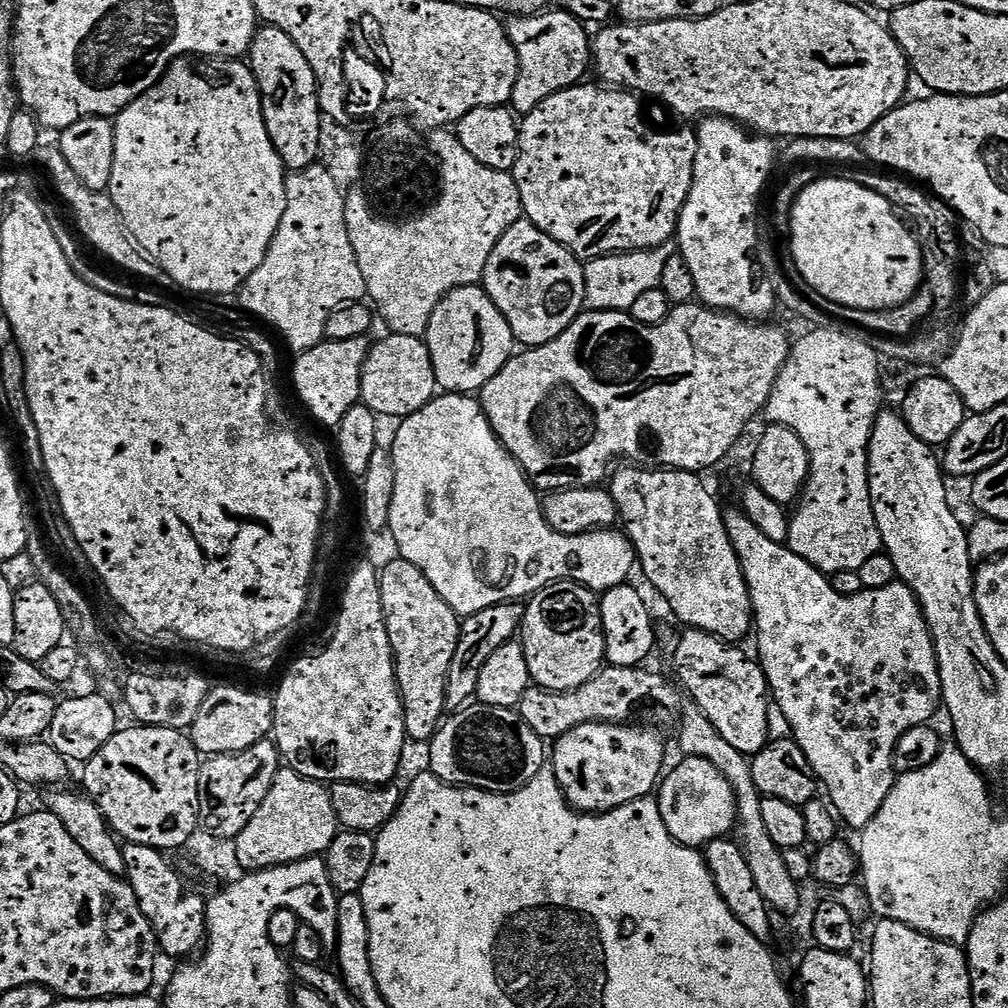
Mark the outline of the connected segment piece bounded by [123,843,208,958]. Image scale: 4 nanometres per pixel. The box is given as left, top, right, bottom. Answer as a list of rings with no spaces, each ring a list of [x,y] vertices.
[[[125,843],[123,845],[123,852],[125,856],[125,870],[126,870],[126,879],[129,884],[131,884],[132,889],[134,890],[134,894],[138,898],[138,902],[142,906],[142,914],[146,914],[146,918],[150,923],[152,924],[152,929],[156,932],[156,943],[158,945],[159,951],[161,953],[164,952],[168,956],[184,956],[180,958],[188,958],[191,957],[193,954],[199,953],[201,949],[203,949],[205,943],[206,943],[206,937],[208,935],[207,932],[207,910],[206,910],[206,900],[205,897],[200,897],[198,893],[195,892],[194,889],[191,888],[190,885],[187,884],[186,881],[183,880],[182,877],[179,876],[178,873],[175,872],[174,869],[171,868],[170,865],[168,865],[168,860],[163,851],[158,848],[151,848],[150,846],[142,846],[141,844],[130,844]]]

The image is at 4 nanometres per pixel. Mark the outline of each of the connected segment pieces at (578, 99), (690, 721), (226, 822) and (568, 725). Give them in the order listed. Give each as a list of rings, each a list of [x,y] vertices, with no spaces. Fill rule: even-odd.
[[[581,82],[575,88],[567,88],[546,98],[546,102],[542,102],[533,112],[527,113],[519,121],[520,153],[516,159],[516,167],[511,173],[518,182],[518,194],[522,194],[524,216],[531,220],[535,228],[542,229],[546,235],[557,240],[562,247],[568,248],[584,262],[596,260],[599,256],[610,256],[614,252],[637,252],[643,248],[656,248],[659,244],[667,244],[675,237],[682,206],[690,194],[690,186],[694,178],[696,133],[691,127],[680,128],[677,132],[655,132],[644,121],[644,116],[640,113],[640,104],[636,101],[639,99],[633,93],[615,86],[588,83]]]
[[[695,706],[683,709],[684,717],[680,720],[680,748],[684,756],[697,756],[706,758],[730,782],[736,799],[736,826],[734,829],[735,839],[744,850],[746,862],[750,862],[750,874],[754,874],[754,886],[762,890],[762,898],[768,903],[769,908],[784,911],[789,917],[795,917],[795,912],[800,908],[801,885],[794,878],[790,878],[790,870],[786,870],[786,862],[781,849],[774,846],[770,833],[766,831],[766,822],[762,819],[762,797],[754,786],[754,774],[752,762],[749,757],[742,755],[706,718],[706,714]]]
[[[271,739],[258,742],[250,746],[250,750],[238,754],[205,759],[200,766],[202,828],[220,839],[235,841],[236,836],[246,830],[246,822],[250,822],[250,818],[258,814],[262,802],[266,802],[266,794],[270,794],[270,786],[274,786],[274,778],[281,767],[280,750]]]
[[[605,666],[590,682],[575,688],[573,692],[551,692],[545,688],[530,686],[522,694],[518,705],[520,717],[545,742],[555,742],[562,734],[583,724],[622,724],[633,719],[639,704],[649,704],[652,708],[665,708],[672,712],[679,709],[681,693],[664,676],[647,672],[647,667],[614,668]]]

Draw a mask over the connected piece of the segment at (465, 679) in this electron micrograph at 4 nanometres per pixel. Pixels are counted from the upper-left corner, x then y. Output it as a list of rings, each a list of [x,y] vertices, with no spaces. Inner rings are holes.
[[[509,602],[463,617],[458,650],[454,650],[454,662],[450,662],[450,674],[446,682],[446,702],[449,709],[459,710],[475,697],[478,678],[481,677],[490,654],[494,654],[498,646],[506,646],[506,642],[517,639],[520,626],[524,623],[524,609],[523,603]]]

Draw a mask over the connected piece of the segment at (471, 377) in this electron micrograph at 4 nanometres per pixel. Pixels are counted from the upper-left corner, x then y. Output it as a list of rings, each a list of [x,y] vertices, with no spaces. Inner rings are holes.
[[[483,287],[455,288],[434,310],[426,333],[436,383],[448,394],[476,394],[514,355],[512,331]]]

